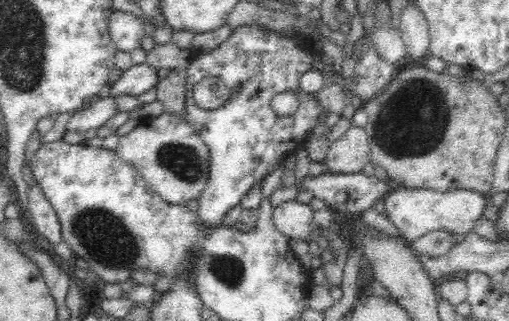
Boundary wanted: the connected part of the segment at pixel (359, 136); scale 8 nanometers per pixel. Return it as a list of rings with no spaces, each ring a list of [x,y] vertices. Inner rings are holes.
[[[352,125],[339,139],[329,144],[323,164],[331,173],[359,173],[369,162],[369,155],[366,128]]]

